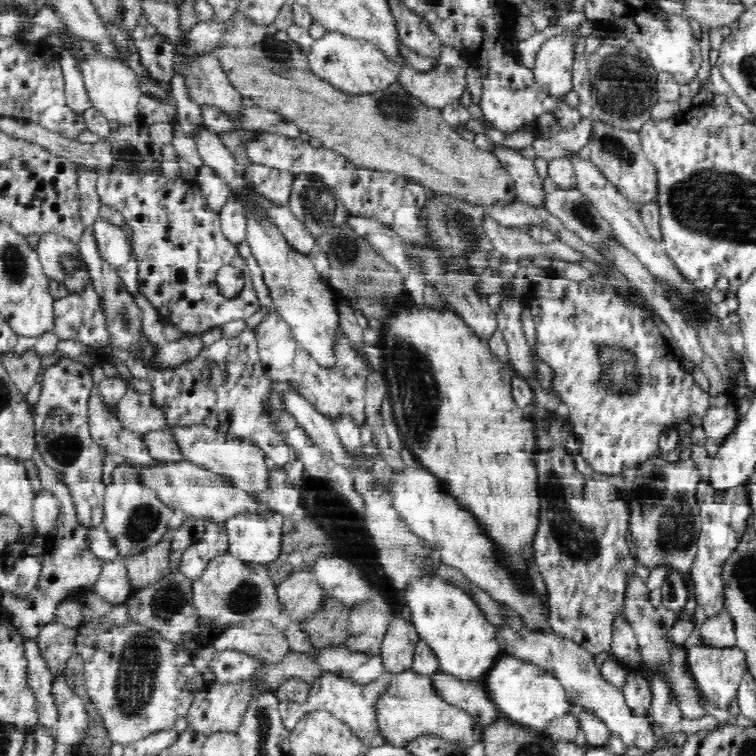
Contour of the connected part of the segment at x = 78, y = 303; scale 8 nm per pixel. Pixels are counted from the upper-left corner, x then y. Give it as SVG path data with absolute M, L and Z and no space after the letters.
M91 285L86 291L70 293L66 298L53 302L52 330L59 340L72 340L90 348L105 344L104 315L98 305L98 295Z

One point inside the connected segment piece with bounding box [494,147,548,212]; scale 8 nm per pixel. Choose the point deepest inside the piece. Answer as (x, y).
(530, 188)

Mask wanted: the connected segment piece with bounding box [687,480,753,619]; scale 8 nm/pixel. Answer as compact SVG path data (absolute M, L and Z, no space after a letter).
M701 480L695 497L700 508L702 530L698 538L698 552L687 577L695 581L697 602L704 608L704 614L709 619L720 614L724 608L724 599L721 598L720 564L730 556L740 542L750 524L753 510L750 508L744 485L715 490L708 482Z

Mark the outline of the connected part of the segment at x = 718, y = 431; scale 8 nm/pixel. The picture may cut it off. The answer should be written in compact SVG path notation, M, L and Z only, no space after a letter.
M729 403L723 407L711 407L704 417L703 429L705 434L716 444L721 445L737 425L739 415L737 404Z

